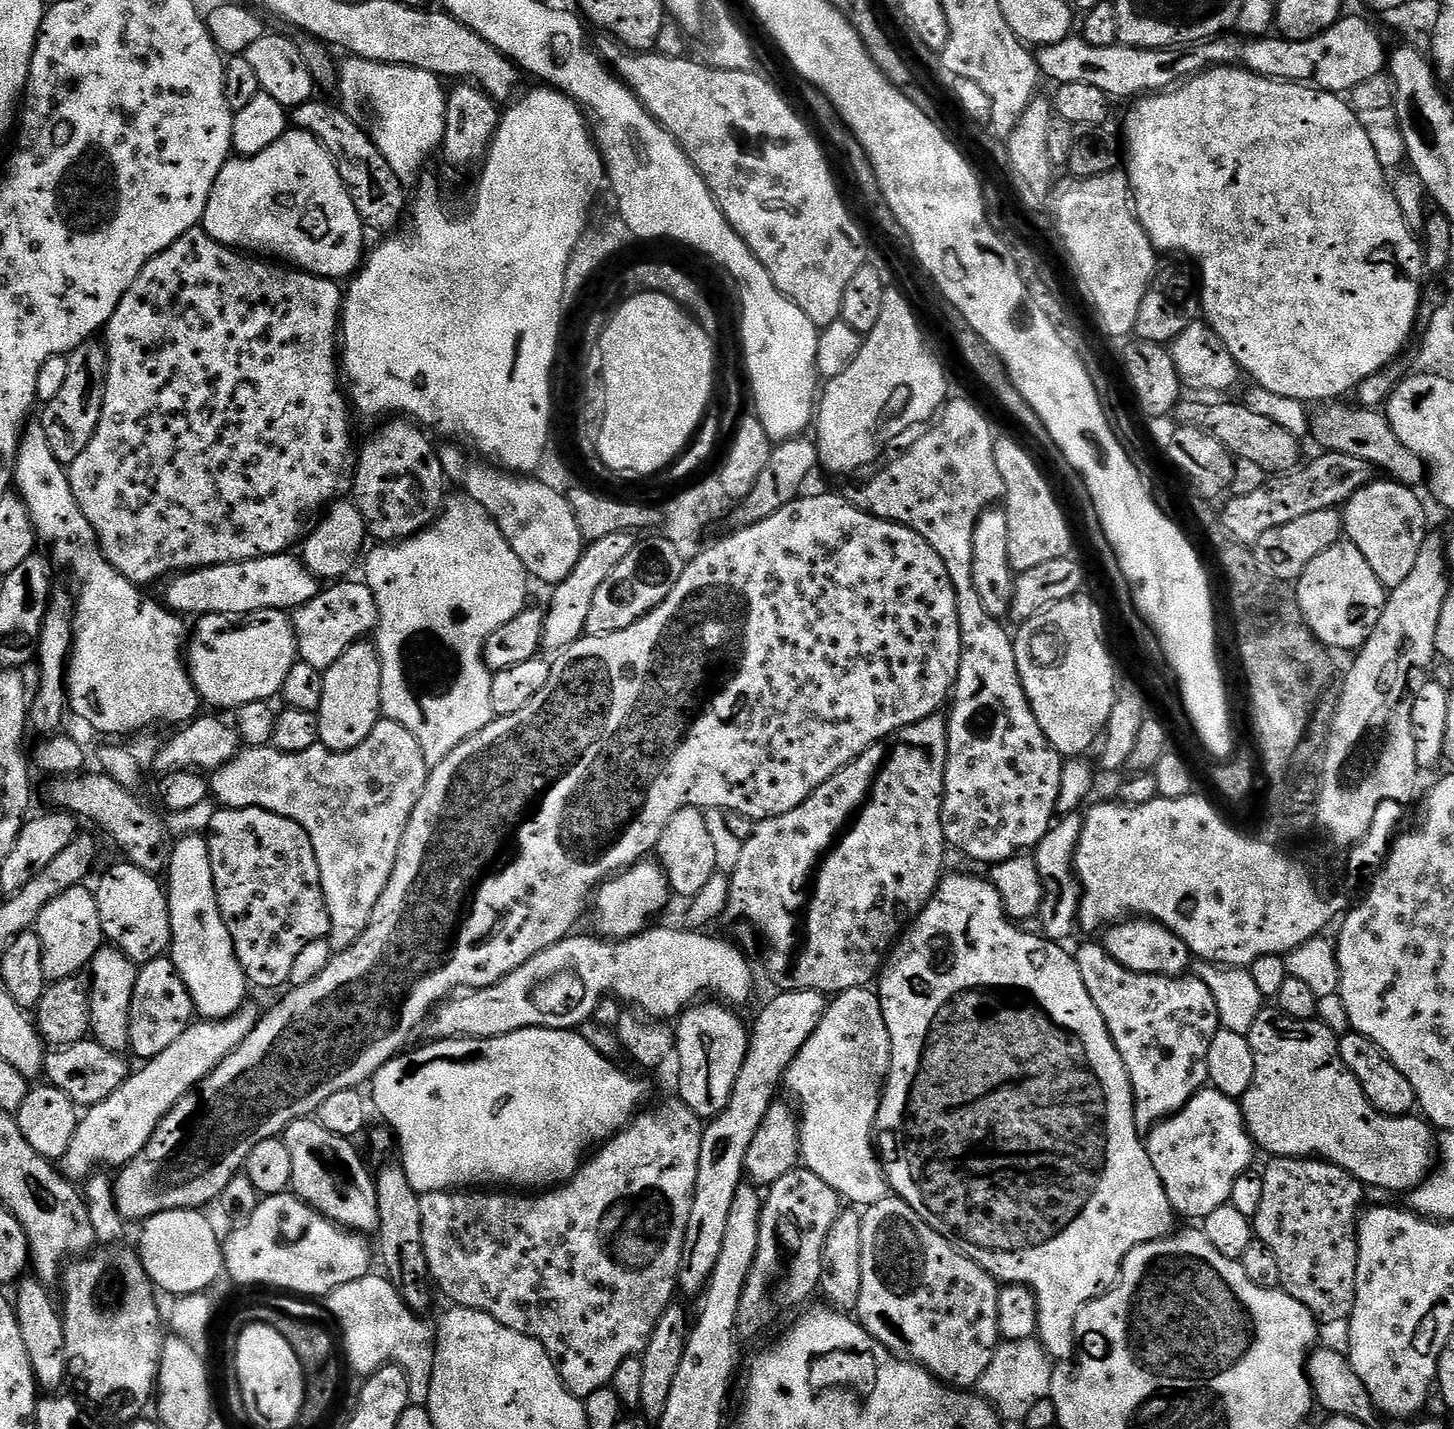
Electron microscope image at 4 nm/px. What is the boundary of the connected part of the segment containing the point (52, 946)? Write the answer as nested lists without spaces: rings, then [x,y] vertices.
[[[81,886],[66,890],[66,894],[58,894],[58,898],[46,902],[46,910],[38,914],[34,931],[42,946],[42,974],[45,981],[81,975],[105,943],[95,891],[91,887]]]

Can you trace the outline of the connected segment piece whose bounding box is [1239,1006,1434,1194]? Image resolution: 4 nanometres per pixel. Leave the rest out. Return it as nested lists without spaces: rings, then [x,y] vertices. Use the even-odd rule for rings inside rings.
[[[1272,1006],[1261,1008],[1258,1018],[1254,1018],[1254,1026],[1248,1031],[1247,1035],[1248,1041],[1250,1042],[1250,1050],[1254,1050],[1254,1082],[1250,1082],[1250,1090],[1246,1090],[1246,1094],[1239,1101],[1239,1106],[1244,1112],[1244,1126],[1248,1129],[1248,1133],[1252,1135],[1252,1143],[1256,1145],[1261,1153],[1269,1152],[1267,1155],[1272,1158],[1278,1156],[1303,1156],[1305,1158],[1316,1157],[1322,1160],[1329,1160],[1332,1164],[1337,1164],[1345,1168],[1356,1180],[1359,1180],[1361,1184],[1367,1186],[1369,1189],[1381,1188],[1384,1192],[1411,1193],[1412,1189],[1417,1188],[1419,1184],[1423,1184],[1433,1171],[1433,1129],[1427,1120],[1416,1114],[1387,1116],[1379,1112],[1370,1102],[1370,1098],[1366,1098],[1366,1094],[1362,1090],[1358,1078],[1354,1078],[1354,1074],[1346,1066],[1346,1062],[1342,1062],[1340,1042],[1337,1033],[1332,1033],[1326,1025],[1319,1024],[1318,1021],[1319,1019],[1316,1018],[1310,1020],[1290,1018],[1285,1012],[1279,1011]]]

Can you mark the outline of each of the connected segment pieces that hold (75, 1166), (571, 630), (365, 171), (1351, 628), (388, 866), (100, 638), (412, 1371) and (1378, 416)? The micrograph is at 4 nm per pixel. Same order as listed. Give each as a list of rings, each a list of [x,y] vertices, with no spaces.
[[[245,1006],[237,1010],[227,1020],[201,1019],[194,1022],[153,1060],[141,1063],[140,1069],[133,1071],[102,1102],[93,1104],[77,1119],[74,1138],[70,1138],[70,1150],[58,1162],[58,1167],[67,1180],[84,1182],[97,1170],[119,1170],[150,1142],[154,1130],[170,1114],[170,1110],[186,1093],[199,1088],[208,1075],[245,1040],[260,1021],[261,1009]]]
[[[619,532],[606,534],[606,538],[591,541],[580,553],[578,566],[574,566],[572,573],[560,584],[551,589],[552,601],[544,612],[544,643],[543,651],[559,654],[568,648],[581,636],[585,635],[586,618],[590,615],[591,602],[598,588],[614,570],[621,565],[622,560],[634,550],[638,541],[637,533]]]
[[[320,99],[307,100],[302,106],[291,109],[291,123],[299,131],[310,133],[328,151],[338,170],[338,178],[342,178],[342,186],[346,186],[346,194],[350,194],[354,210],[358,210],[358,218],[365,229],[384,232],[380,234],[399,229],[400,219],[403,216],[405,219],[410,204],[409,193],[408,196],[404,193],[405,181],[400,180],[394,170],[390,170],[390,162],[382,158],[382,150],[378,150],[365,129],[363,132],[342,109]]]
[[[1341,538],[1335,544],[1321,547],[1314,558],[1302,570],[1299,580],[1295,581],[1294,591],[1296,601],[1308,623],[1308,629],[1320,640],[1321,644],[1337,653],[1355,653],[1364,647],[1365,642],[1374,634],[1374,626],[1378,626],[1378,618],[1382,618],[1382,610],[1388,601],[1388,592],[1378,582],[1378,574],[1370,570],[1370,562],[1366,562],[1366,554],[1358,550],[1346,538]]]
[[[381,718],[374,726],[372,733],[366,738],[366,742],[362,742],[345,752],[335,752],[319,742],[310,746],[310,750],[302,750],[298,754],[283,752],[271,746],[266,748],[241,747],[240,751],[236,753],[236,757],[230,762],[226,762],[226,766],[222,766],[217,772],[211,773],[210,796],[220,808],[270,810],[282,818],[290,818],[294,822],[298,822],[298,826],[302,826],[302,830],[306,830],[306,834],[310,834],[310,846],[314,846],[314,858],[318,858],[318,870],[322,874],[324,901],[326,902],[326,910],[330,914],[330,934],[327,941],[333,949],[343,950],[350,947],[366,930],[366,926],[370,923],[370,914],[374,910],[378,898],[382,898],[382,890],[386,890],[386,882],[390,882],[390,874],[394,870],[394,862],[398,858],[398,850],[402,846],[402,834],[406,834],[410,814],[414,814],[414,806],[418,806],[418,798],[422,798],[422,790],[428,781],[429,771],[418,738],[414,738],[414,734],[410,734],[410,730],[406,730],[406,726],[387,718]]]
[[[39,422],[25,424],[20,438],[20,449],[16,455],[14,488],[20,493],[22,502],[30,514],[36,535],[52,547],[50,560],[57,569],[69,568],[80,579],[80,605],[74,608],[74,635],[71,637],[71,655],[67,658],[66,687],[68,707],[71,715],[85,720],[90,727],[104,738],[120,738],[131,732],[140,732],[151,724],[176,724],[183,726],[199,717],[202,701],[198,690],[192,685],[188,673],[186,656],[186,628],[177,613],[169,610],[159,599],[151,600],[141,585],[130,583],[100,551],[96,532],[90,526],[86,514],[70,490],[65,465],[54,458],[46,443],[46,430]]]
[[[372,1272],[354,1282],[343,1283],[328,1294],[326,1303],[342,1328],[346,1356],[353,1370],[367,1378],[385,1364],[397,1363],[407,1376],[409,1403],[425,1407],[434,1370],[435,1327],[409,1310],[390,1280],[376,1275]]]
[[[1332,402],[1324,408],[1320,413],[1313,415],[1310,420],[1310,436],[1321,444],[1324,452],[1341,452],[1342,454],[1354,454],[1354,458],[1362,458],[1366,462],[1370,462],[1385,477],[1391,478],[1397,484],[1405,484],[1407,488],[1416,490],[1425,483],[1426,469],[1422,458],[1418,458],[1418,454],[1414,454],[1414,450],[1409,450],[1402,441],[1398,439],[1398,434],[1394,434],[1394,430],[1390,426],[1387,415],[1383,411],[1373,410],[1371,408],[1361,408],[1353,406],[1348,402]]]

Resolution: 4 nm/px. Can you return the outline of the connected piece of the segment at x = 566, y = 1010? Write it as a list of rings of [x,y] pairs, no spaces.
[[[649,926],[636,936],[628,936],[624,940],[569,934],[554,946],[542,950],[542,954],[534,954],[534,958],[530,958],[526,966],[518,966],[518,970],[502,978],[502,982],[489,988],[453,995],[444,1003],[436,1005],[424,1021],[422,1032],[428,1035],[429,1041],[434,1041],[456,1040],[459,1036],[481,1040],[505,1036],[523,1028],[576,1030],[591,1021],[598,1002],[606,996],[614,996],[628,1006],[636,1003],[645,1012],[645,1017],[655,1018],[660,1022],[671,1021],[671,1016],[679,1017],[685,1008],[701,999],[700,992],[717,992],[721,1001],[732,1006],[744,1004],[751,998],[752,976],[748,973],[748,960],[730,941],[703,936],[705,933],[700,930],[656,927]]]

